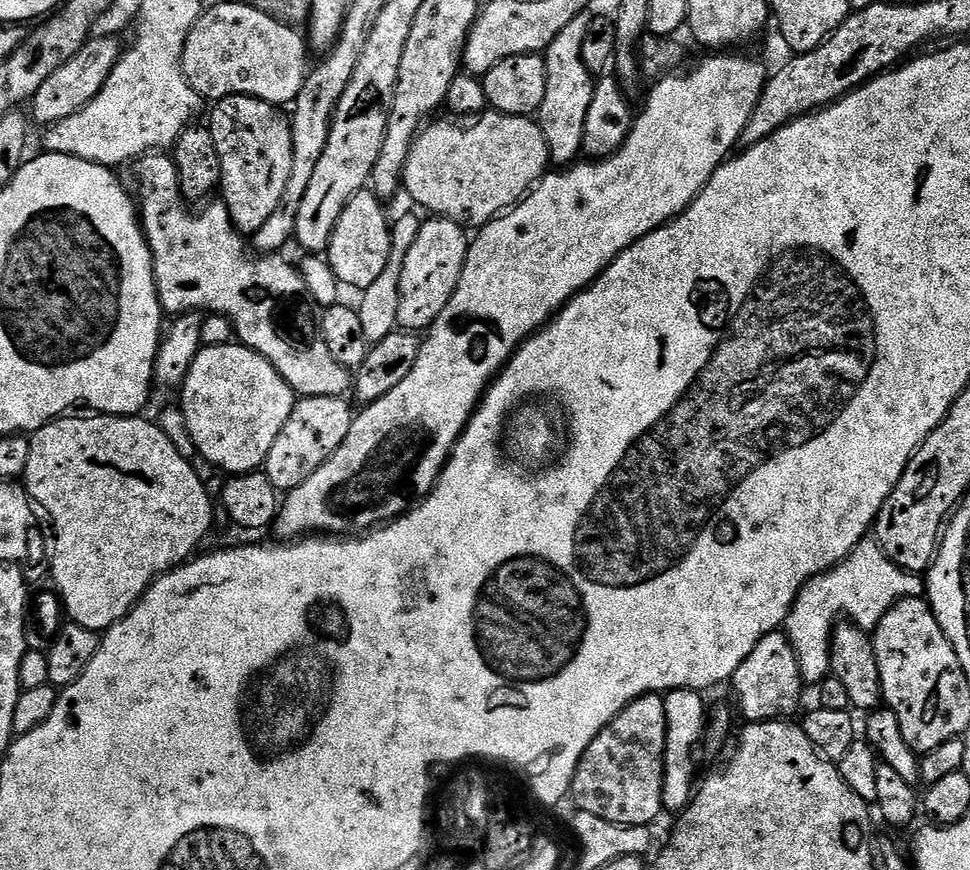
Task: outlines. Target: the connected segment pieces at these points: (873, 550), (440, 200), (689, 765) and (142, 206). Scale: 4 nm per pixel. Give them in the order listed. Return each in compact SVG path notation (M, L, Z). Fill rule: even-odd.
M865 538L842 563L831 568L829 572L820 573L813 580L807 580L800 587L800 593L796 595L794 606L783 626L788 641L794 646L798 670L805 685L819 685L829 675L828 646L832 629L841 618L847 618L862 631L872 634L884 615L896 605L897 600L920 598L925 592L925 577L902 570L897 564L890 562L875 538Z
M489 110L479 117L469 128L463 128L463 123L453 122L451 119L440 120L429 123L427 127L421 131L416 140L412 144L412 149L408 155L408 161L404 167L404 175L402 177L402 188L408 196L416 204L421 204L428 211L428 214L435 214L437 217L453 220L455 224L463 224L465 229L479 230L490 221L495 220L497 216L509 211L513 206L520 203L537 184L540 183L542 177L549 171L550 161L548 158L548 147L546 146L546 138L542 138L542 130L539 123L535 119L527 116L507 116L505 112L497 112Z
M675 688L664 696L664 705L666 706L666 750L664 751L664 785L662 786L663 811L665 813L673 812L679 814L688 807L694 795L694 785L696 780L696 747L700 740L705 739L708 721L710 719L709 705L704 705L704 700L699 691L695 688Z
M149 154L140 157L135 161L136 180L140 183L140 196L138 192L138 215L142 221L144 229L144 237L148 240L148 245L152 251L152 265L154 266L154 274L156 275L156 289L158 290L158 298L160 299L161 309L165 313L172 312L173 317L183 316L185 312L202 312L215 314L217 316L226 317L231 322L234 329L234 336L239 343L245 348L252 348L262 358L266 358L274 366L274 370L278 370L278 374L282 374L282 378L292 387L292 391L297 397L303 398L313 396L314 398L330 398L331 396L344 396L345 393L353 387L354 376L349 369L343 368L338 362L334 362L334 358L330 355L330 350L326 347L326 342L320 333L320 322L318 319L318 308L313 303L312 297L308 294L308 288L304 284L304 277L298 271L295 263L287 264L280 254L257 254L250 250L246 243L245 237L232 224L230 214L226 210L226 206L222 202L208 202L203 205L201 212L191 212L189 201L184 199L180 193L180 183L178 182L178 174L176 173L176 162L171 155L168 154Z

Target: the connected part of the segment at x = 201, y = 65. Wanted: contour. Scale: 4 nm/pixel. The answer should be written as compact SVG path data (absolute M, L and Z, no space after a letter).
M216 4L190 30L182 54L184 76L208 102L227 96L253 96L267 104L291 105L308 77L309 45L297 29L270 18L259 6Z

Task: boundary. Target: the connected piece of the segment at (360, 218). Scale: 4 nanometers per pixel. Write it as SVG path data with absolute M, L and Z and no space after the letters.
M365 190L354 194L354 198L346 202L342 214L338 214L334 234L328 243L326 259L345 289L348 287L365 290L372 286L381 277L382 270L386 269L391 252L392 224L383 207L385 208L385 205L375 192Z

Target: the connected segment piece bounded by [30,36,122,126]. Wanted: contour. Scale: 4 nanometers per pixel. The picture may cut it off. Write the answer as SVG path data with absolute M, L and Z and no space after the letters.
M91 37L84 44L82 50L78 52L68 63L64 63L59 67L42 84L38 94L36 94L30 104L32 108L32 118L44 124L43 126L51 126L58 121L68 120L77 110L84 108L91 102L98 93L101 92L102 86L105 85L106 78L113 72L114 66L120 60L122 55L122 47L120 48L120 40L117 37Z

